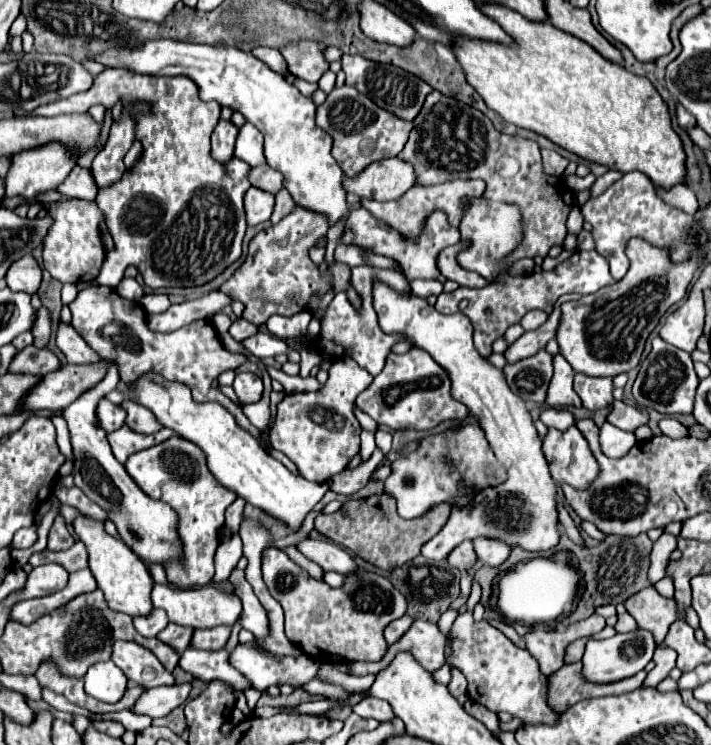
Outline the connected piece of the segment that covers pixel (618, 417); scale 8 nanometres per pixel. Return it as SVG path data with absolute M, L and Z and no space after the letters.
M614 401L612 403L612 411L608 413L606 421L612 423L612 425L616 425L618 429L636 431L640 425L646 425L648 423L648 413L640 411L634 405L628 405L624 401Z

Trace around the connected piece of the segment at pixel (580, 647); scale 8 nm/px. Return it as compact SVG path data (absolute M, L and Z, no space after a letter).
M578 639L578 641L574 641L572 645L568 645L568 649L566 649L566 657L564 657L564 663L576 663L576 661L580 661L580 655L584 653L586 641L588 641L588 639Z

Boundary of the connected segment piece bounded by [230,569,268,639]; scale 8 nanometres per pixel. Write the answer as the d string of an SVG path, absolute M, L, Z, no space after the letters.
M234 569L230 575L230 583L234 585L236 595L242 599L242 613L240 613L240 625L244 629L248 629L250 633L254 633L254 637L266 637L268 635L268 619L266 619L266 611L262 609L258 597L254 595L250 583L244 579L244 571Z

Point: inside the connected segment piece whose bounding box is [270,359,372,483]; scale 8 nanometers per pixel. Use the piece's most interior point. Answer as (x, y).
(318, 431)

